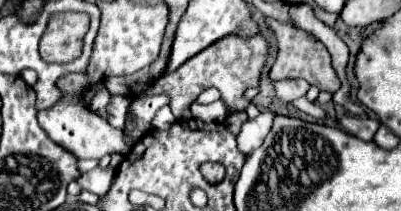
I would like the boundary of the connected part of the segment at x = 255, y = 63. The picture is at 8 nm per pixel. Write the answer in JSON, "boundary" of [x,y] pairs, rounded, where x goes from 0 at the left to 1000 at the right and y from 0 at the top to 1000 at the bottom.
{"boundary":[[[561,175],[541,194],[531,223],[516,223],[506,251],[461,289],[436,346],[397,365],[377,403],[377,441],[411,441],[421,460],[421,507],[441,564],[471,564],[471,498],[521,412],[541,412],[551,441],[551,479],[566,498],[571,545],[591,526],[611,526],[621,479],[606,469],[611,422],[646,403],[651,327],[671,261],[671,204],[656,175],[626,175],[626,194],[601,175]]]}

